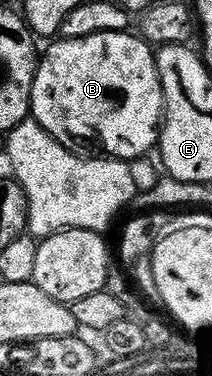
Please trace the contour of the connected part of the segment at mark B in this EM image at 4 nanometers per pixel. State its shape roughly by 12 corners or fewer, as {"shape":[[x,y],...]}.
{"shape":[[131,31],[56,38],[30,116],[135,162],[164,95]]}

